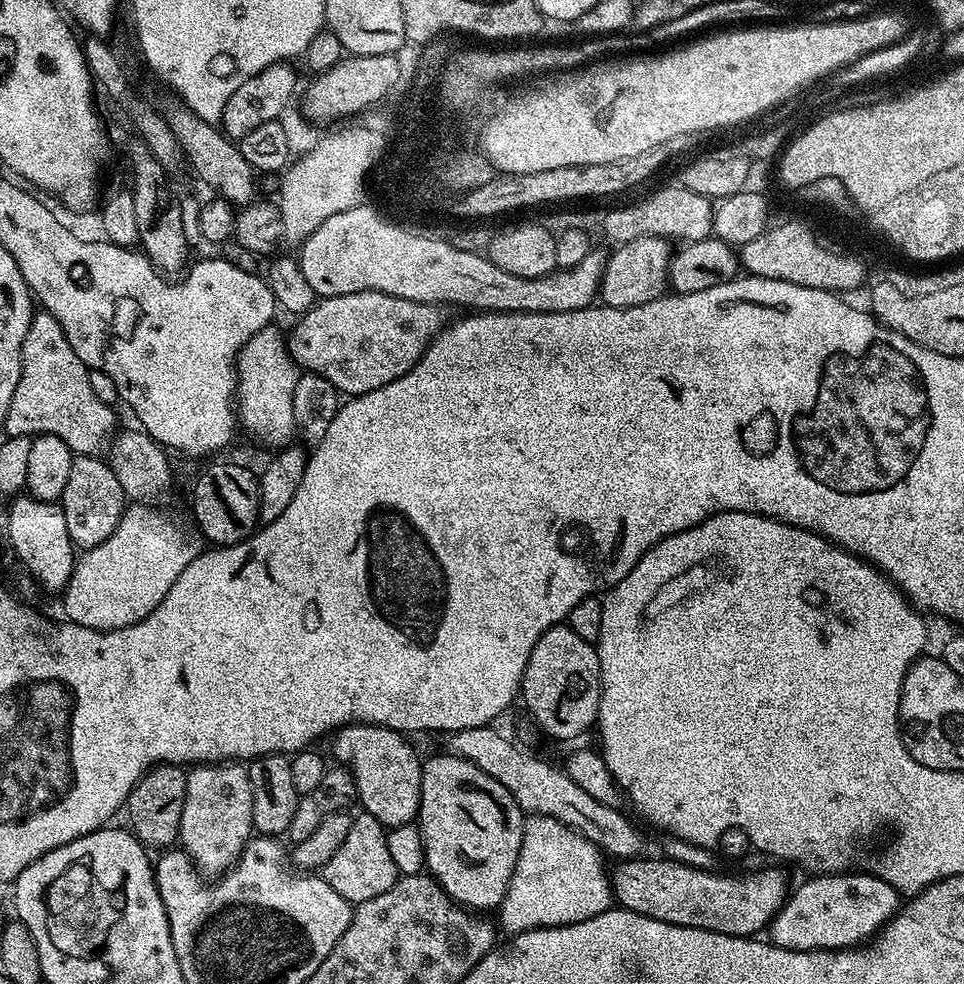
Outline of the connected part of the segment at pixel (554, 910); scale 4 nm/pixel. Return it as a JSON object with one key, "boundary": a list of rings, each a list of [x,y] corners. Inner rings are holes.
{"boundary":[[[529,815],[524,822],[518,862],[498,909],[499,927],[503,931],[505,928],[508,934],[535,928],[557,928],[586,922],[613,907],[612,885],[606,868],[604,872],[604,860],[605,853],[590,850],[589,842],[582,834],[549,816]]]}

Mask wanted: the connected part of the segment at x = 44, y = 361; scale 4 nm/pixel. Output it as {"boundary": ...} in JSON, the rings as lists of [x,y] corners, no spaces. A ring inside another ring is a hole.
{"boundary":[[[43,310],[33,311],[30,330],[26,330],[20,351],[18,386],[14,386],[14,398],[10,398],[8,417],[2,421],[3,435],[62,438],[72,453],[99,457],[118,431],[117,409],[94,394],[89,371],[82,358],[70,350],[58,318]]]}

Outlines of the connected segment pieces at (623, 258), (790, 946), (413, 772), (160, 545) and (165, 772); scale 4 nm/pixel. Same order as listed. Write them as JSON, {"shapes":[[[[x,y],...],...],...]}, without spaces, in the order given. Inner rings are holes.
{"shapes":[[[[647,236],[621,244],[613,256],[607,257],[598,293],[599,299],[610,308],[629,308],[654,302],[665,295],[668,283],[668,265],[672,263],[674,248],[661,236]]],[[[845,870],[835,874],[812,874],[805,884],[791,889],[790,895],[770,925],[771,943],[786,950],[852,950],[871,941],[896,915],[901,893],[881,876],[867,871]]],[[[348,724],[331,740],[332,756],[336,759],[333,761],[347,766],[351,772],[356,783],[356,800],[363,811],[374,814],[385,829],[411,824],[419,817],[422,760],[408,746],[409,737],[405,733],[377,724]]],[[[136,502],[125,507],[122,518],[110,538],[98,546],[81,551],[76,557],[76,565],[67,588],[63,589],[64,612],[69,621],[78,626],[93,628],[99,632],[118,630],[126,626],[134,626],[145,620],[153,610],[170,594],[170,586],[178,582],[178,574],[186,570],[186,566],[198,554],[198,547],[167,516],[159,512],[159,507],[148,502]]],[[[157,764],[141,776],[127,798],[126,813],[130,831],[149,850],[168,850],[180,839],[182,806],[186,798],[185,769],[179,764]],[[156,848],[156,849],[155,849]]]]}

